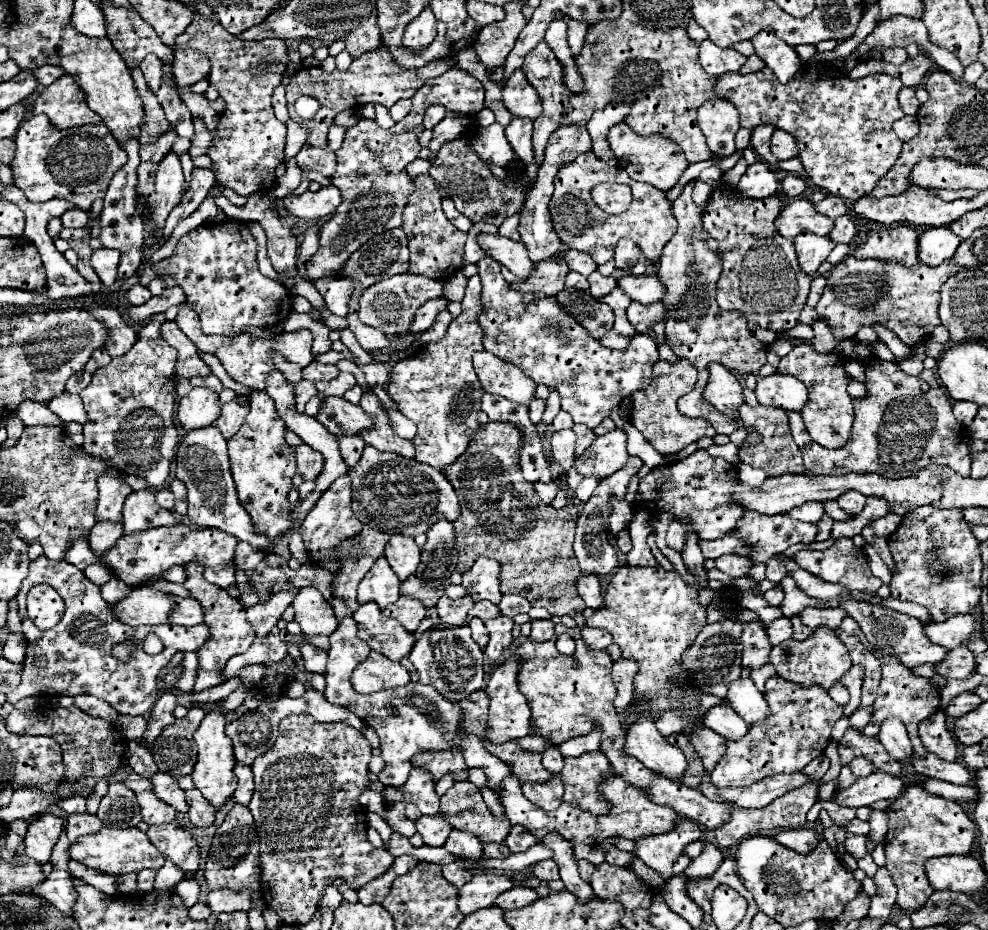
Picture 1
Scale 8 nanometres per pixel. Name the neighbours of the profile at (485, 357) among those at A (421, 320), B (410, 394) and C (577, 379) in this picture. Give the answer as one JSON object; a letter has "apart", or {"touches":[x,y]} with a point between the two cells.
{"A":"apart","B":{"touches":[475,372]},"C":{"touches":[512,364]}}

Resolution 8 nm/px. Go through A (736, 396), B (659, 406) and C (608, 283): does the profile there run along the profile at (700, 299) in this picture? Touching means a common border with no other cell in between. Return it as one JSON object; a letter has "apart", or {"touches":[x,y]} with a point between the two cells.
{"A":{"touches":[705,388]},"B":{"touches":[690,391]},"C":"apart"}

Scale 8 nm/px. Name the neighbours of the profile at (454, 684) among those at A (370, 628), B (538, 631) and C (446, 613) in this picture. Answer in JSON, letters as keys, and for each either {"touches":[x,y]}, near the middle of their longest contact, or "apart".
{"A":{"touches":[411,648]},"B":"apart","C":{"touches":[454,625]}}

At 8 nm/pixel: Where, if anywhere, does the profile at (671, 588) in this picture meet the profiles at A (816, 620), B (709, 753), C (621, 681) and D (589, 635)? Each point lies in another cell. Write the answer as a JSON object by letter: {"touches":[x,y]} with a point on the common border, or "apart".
{"A":"apart","B":{"touches":[696,731]},"C":{"touches":[634,677]},"D":{"touches":[603,629]}}

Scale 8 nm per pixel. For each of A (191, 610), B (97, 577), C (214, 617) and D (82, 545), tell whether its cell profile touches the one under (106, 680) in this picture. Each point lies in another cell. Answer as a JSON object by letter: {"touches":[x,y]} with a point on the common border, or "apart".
{"A":{"touches":[184,625]},"B":{"touches":[91,580]},"C":{"touches":[208,636]},"D":{"touches":[73,565]}}

